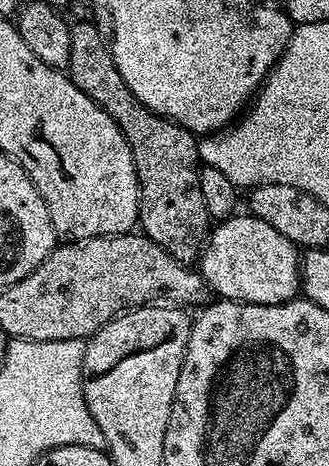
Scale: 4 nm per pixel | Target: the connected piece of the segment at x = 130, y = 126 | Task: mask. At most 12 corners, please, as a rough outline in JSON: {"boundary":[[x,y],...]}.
{"boundary":[[94,20],[71,25],[67,69],[119,124],[138,224],[173,259],[209,236],[196,134],[125,87]]}

